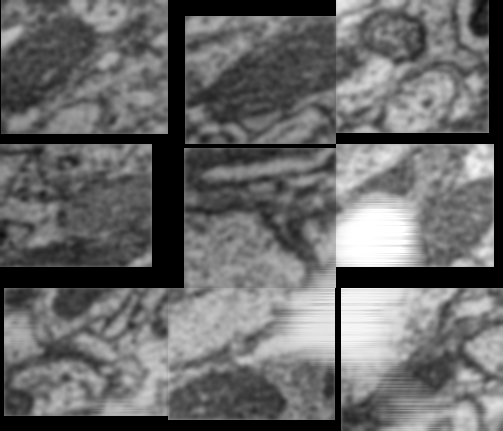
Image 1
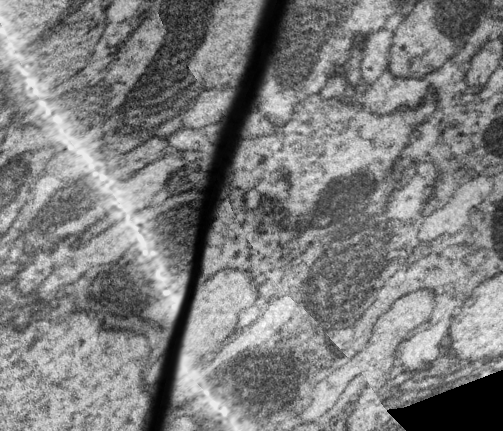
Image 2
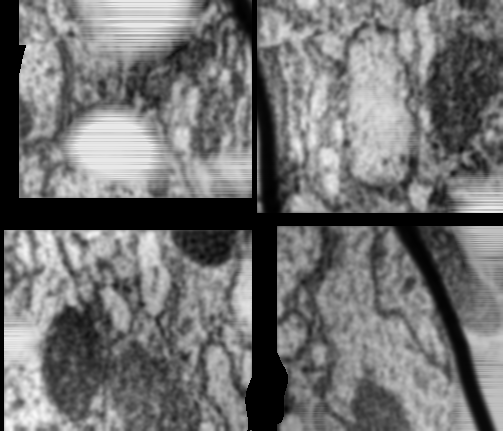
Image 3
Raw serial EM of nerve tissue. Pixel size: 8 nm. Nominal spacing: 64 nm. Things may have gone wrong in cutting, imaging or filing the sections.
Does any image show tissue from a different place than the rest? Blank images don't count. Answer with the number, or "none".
none

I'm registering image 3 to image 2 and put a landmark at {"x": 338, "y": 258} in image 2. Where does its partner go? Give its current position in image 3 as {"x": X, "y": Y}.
{"x": 128, "y": 391}

